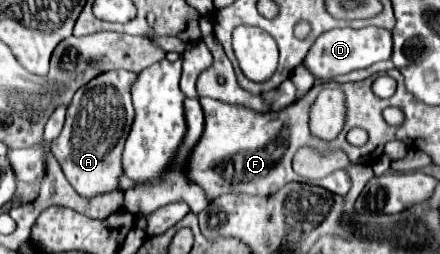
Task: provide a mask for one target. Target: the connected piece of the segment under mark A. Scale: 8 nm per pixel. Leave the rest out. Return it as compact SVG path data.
M110 70L78 88L68 106L60 136L50 144L64 176L82 196L92 198L104 192L120 190L118 176L122 176L122 150L134 120L130 100L130 86L134 80L136 74L128 70Z

